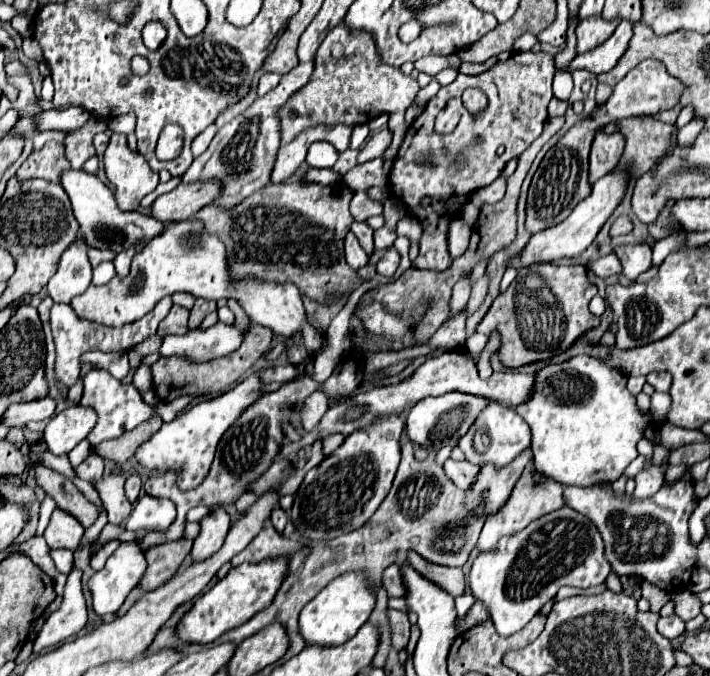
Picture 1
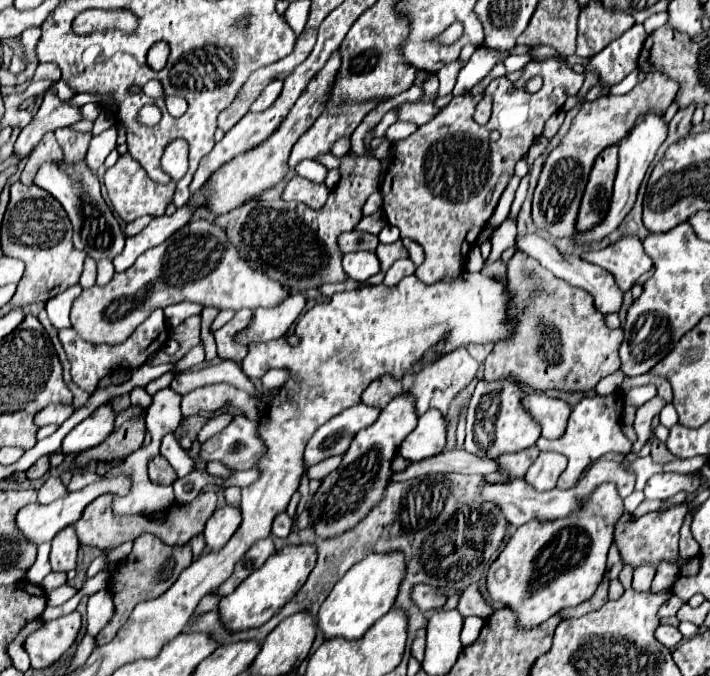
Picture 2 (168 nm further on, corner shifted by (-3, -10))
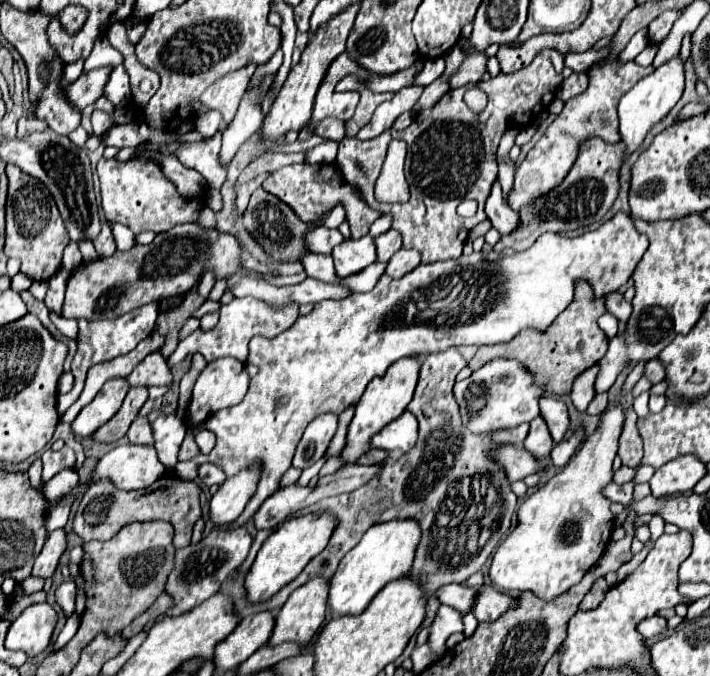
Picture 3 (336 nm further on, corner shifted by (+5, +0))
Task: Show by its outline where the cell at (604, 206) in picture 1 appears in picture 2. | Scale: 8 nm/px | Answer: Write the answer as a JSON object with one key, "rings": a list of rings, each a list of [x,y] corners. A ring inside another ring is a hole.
{"rings":[[[655,110],[639,116],[639,120],[633,124],[631,132],[619,142],[619,168],[617,168],[617,178],[615,178],[615,190],[613,190],[613,202],[611,202],[611,208],[609,208],[609,214],[607,218],[595,226],[591,232],[585,232],[585,234],[577,234],[577,240],[579,242],[591,242],[591,240],[599,240],[607,234],[611,234],[619,224],[621,220],[629,214],[629,210],[633,208],[635,204],[635,198],[637,198],[637,190],[643,182],[643,176],[649,168],[649,164],[653,162],[655,158],[655,152],[657,148],[663,144],[663,140],[667,138],[667,122],[663,120],[663,116],[659,116]]]}

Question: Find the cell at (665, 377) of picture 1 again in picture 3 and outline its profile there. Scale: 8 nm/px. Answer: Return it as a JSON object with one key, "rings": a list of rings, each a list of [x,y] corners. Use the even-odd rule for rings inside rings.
{"rings":[[[653,358],[653,360],[649,360],[649,362],[645,364],[643,376],[645,376],[651,384],[659,384],[659,382],[665,378],[665,370],[663,370],[661,362],[659,362],[657,358]]]}

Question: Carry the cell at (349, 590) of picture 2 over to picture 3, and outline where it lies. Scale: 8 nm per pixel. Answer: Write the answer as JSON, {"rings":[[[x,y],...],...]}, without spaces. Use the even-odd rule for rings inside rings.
{"rings":[[[389,520],[371,526],[361,542],[349,550],[339,562],[337,572],[329,580],[329,608],[333,616],[357,616],[365,612],[369,602],[393,580],[409,572],[415,546],[419,542],[419,524],[415,520]]]}

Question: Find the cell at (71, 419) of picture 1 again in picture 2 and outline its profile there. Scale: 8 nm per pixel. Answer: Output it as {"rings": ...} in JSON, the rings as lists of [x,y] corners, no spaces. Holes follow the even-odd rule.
{"rings":[[[103,404],[89,418],[77,424],[63,440],[65,454],[81,454],[91,446],[101,444],[115,428],[115,412],[111,404]]]}

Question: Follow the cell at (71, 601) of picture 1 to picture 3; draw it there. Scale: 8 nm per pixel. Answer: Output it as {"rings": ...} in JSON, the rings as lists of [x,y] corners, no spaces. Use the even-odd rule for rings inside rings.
{"rings":[[[47,602],[33,604],[11,624],[5,646],[9,650],[23,650],[27,656],[41,654],[49,644],[57,626],[57,612]]]}

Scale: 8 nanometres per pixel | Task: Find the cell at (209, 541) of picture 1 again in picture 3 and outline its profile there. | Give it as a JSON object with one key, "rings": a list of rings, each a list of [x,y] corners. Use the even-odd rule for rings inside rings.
{"rings":[[[259,466],[241,470],[241,474],[227,478],[211,498],[209,518],[217,528],[231,524],[245,508],[245,502],[255,492],[259,480]]]}

